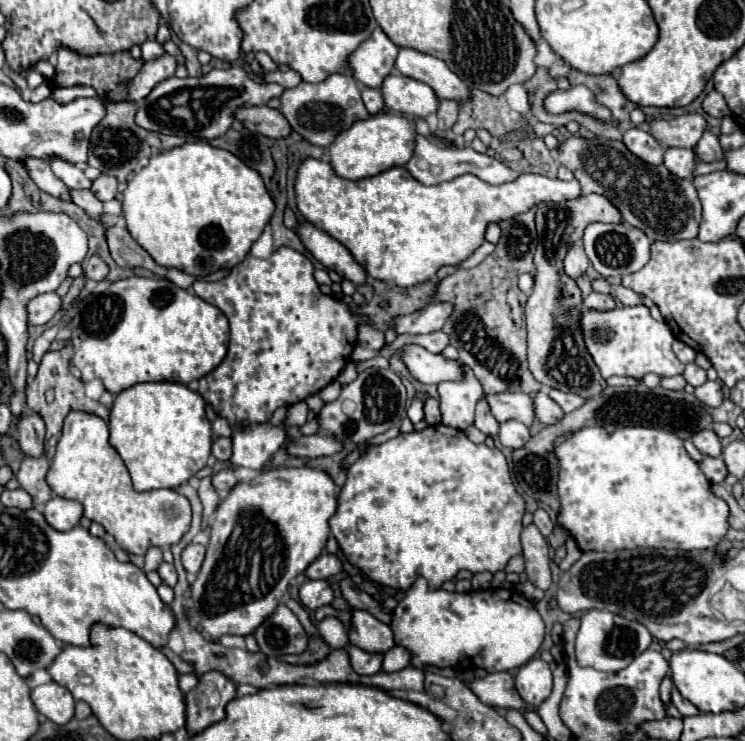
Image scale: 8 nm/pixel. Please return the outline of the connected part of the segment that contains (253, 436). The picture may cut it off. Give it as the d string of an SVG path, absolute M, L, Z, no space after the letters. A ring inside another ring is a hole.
M270 423L264 425L250 425L250 431L236 431L232 435L232 457L230 463L256 469L260 471L262 465L284 445L286 431L282 427L272 427Z

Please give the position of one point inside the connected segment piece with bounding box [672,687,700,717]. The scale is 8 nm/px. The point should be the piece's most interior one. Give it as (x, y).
(685, 707)

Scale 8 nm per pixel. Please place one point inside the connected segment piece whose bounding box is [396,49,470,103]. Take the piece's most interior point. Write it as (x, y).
(430, 70)

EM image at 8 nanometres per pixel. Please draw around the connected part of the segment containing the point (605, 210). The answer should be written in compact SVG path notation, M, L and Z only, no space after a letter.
M596 193L580 195L576 199L562 201L562 203L538 205L538 209L536 209L538 245L536 245L536 255L534 255L536 285L534 285L534 293L528 297L528 303L526 303L526 317L528 317L528 365L530 365L530 373L534 375L534 379L538 383L542 383L546 387L560 389L560 391L566 391L566 393L576 393L582 399L592 399L592 397L600 395L606 389L606 381L602 379L602 375L600 375L598 367L594 365L590 353L586 353L586 347L584 347L584 341L582 341L582 331L580 331L580 325L578 325L578 317L584 311L582 295L580 295L580 289L578 289L576 281L566 277L566 273L562 269L562 261L564 261L570 245L580 241L586 225L590 225L594 221L622 223L622 213L604 195L596 195Z

